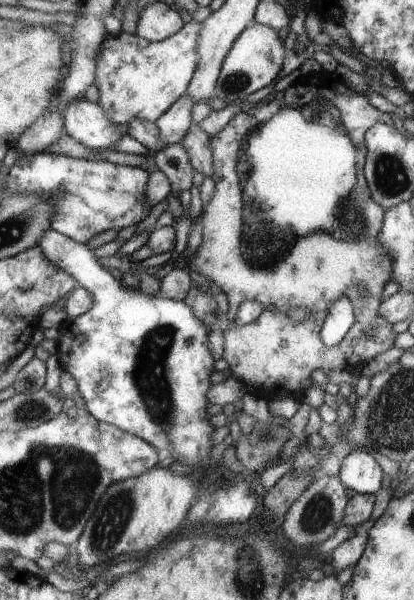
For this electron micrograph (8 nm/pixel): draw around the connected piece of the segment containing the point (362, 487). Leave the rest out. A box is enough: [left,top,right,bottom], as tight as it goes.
[340,449,385,494]

